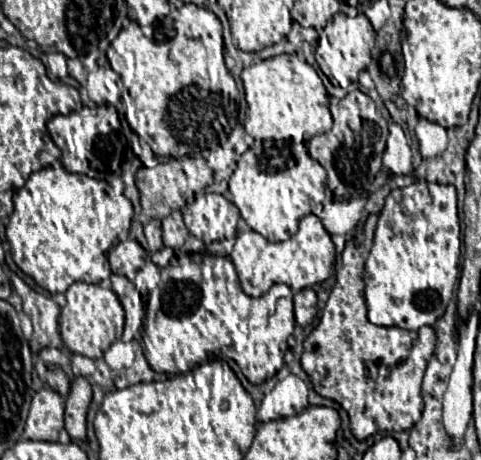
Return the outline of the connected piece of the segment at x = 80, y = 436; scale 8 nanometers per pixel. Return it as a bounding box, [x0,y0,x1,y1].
[65,376,91,440]

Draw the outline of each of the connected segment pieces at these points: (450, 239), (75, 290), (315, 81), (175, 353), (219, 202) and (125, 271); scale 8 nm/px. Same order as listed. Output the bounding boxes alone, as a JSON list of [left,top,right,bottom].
[[363,182,461,330],[59,282,125,358],[241,54,333,142],[145,252,295,384],[179,194,239,245],[109,240,147,282]]

